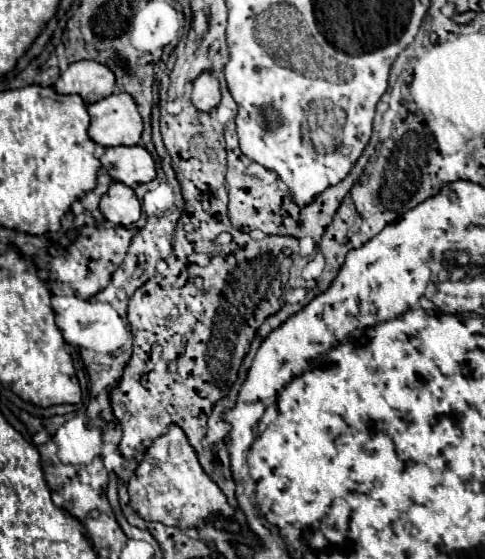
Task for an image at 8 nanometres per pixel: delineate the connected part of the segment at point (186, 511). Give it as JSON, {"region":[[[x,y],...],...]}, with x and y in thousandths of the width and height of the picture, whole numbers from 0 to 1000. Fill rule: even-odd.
{"region":[[[353,760],[340,778],[324,782],[303,800],[278,850],[262,864],[262,875],[274,914],[299,932],[328,932],[353,943],[410,943],[431,921],[452,918],[456,928],[443,936],[443,943],[480,953],[493,950],[493,939],[472,928],[480,911],[472,907],[464,886],[419,843],[402,803],[386,789],[377,767],[365,760]]]}

